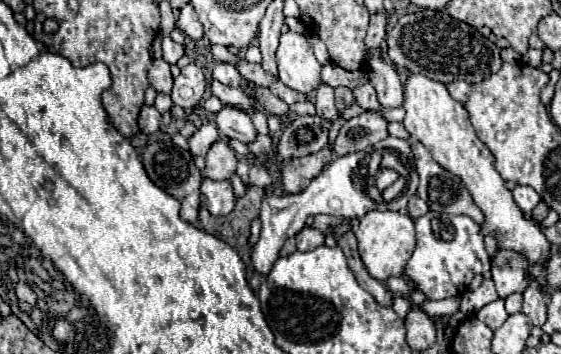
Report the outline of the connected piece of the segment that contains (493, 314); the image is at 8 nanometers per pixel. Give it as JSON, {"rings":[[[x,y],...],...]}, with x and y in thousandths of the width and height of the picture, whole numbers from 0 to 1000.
{"rings":[[[888,842],[888,847],[866,859],[848,893],[852,893],[852,904],[859,904],[863,915],[870,915],[877,932],[884,932],[884,927],[891,927],[891,921],[902,910],[906,881],[898,876],[898,847]]]}

